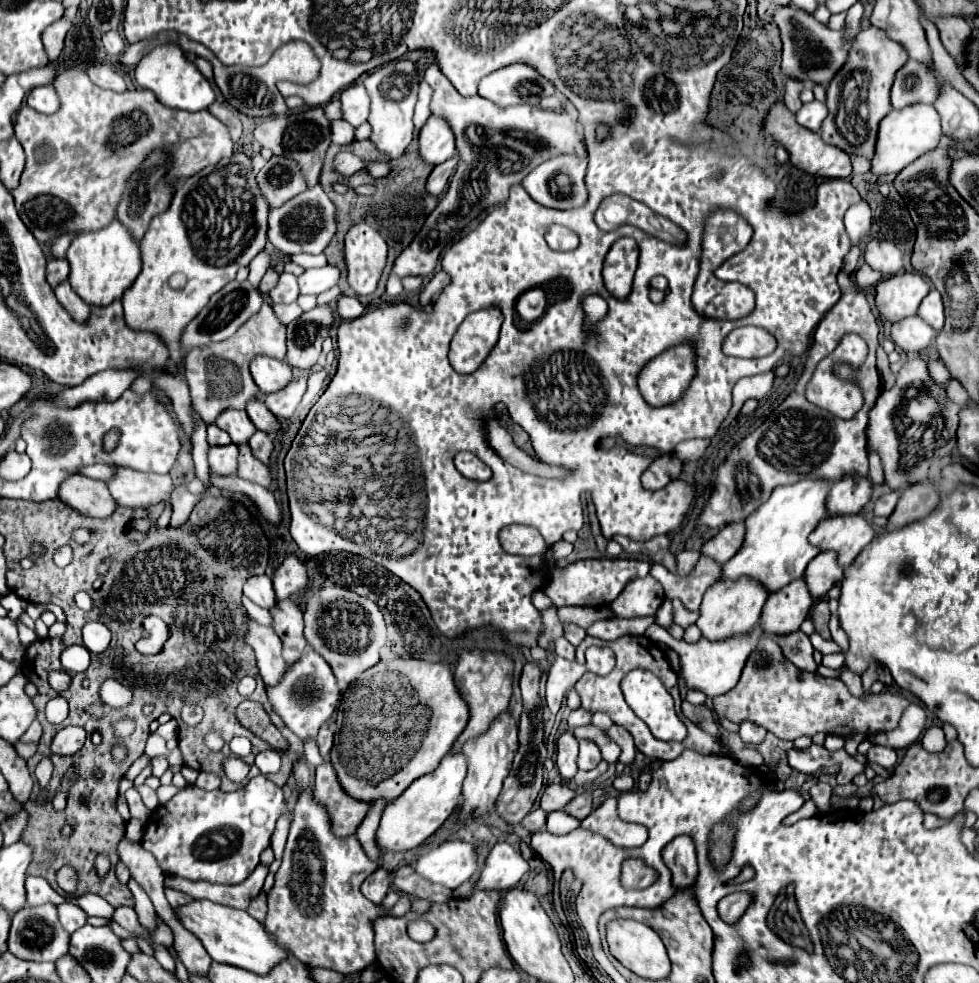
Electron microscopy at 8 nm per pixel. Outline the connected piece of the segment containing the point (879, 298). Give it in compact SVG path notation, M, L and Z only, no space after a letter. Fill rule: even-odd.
M917 271L893 275L885 281L879 281L875 287L877 311L889 323L897 323L917 313L917 307L929 289L929 283Z

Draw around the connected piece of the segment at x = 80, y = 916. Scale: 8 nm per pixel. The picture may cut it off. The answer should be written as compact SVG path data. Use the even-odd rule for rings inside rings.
M63 903L57 909L59 909L59 921L69 933L75 933L79 927L87 923L87 913L73 903Z

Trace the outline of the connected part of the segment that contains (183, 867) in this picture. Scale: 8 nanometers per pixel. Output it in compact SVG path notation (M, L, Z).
M265 775L253 777L233 793L223 793L221 789L203 791L197 785L189 785L151 813L141 845L155 855L159 867L169 875L239 885L259 865L259 855L269 847L275 821L285 807L283 789Z

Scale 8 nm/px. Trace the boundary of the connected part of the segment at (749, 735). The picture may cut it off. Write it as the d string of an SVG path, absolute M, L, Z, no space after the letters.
M741 723L739 725L739 735L743 739L743 743L749 743L749 745L759 745L763 739L765 739L765 729L763 727L757 727L753 723Z

